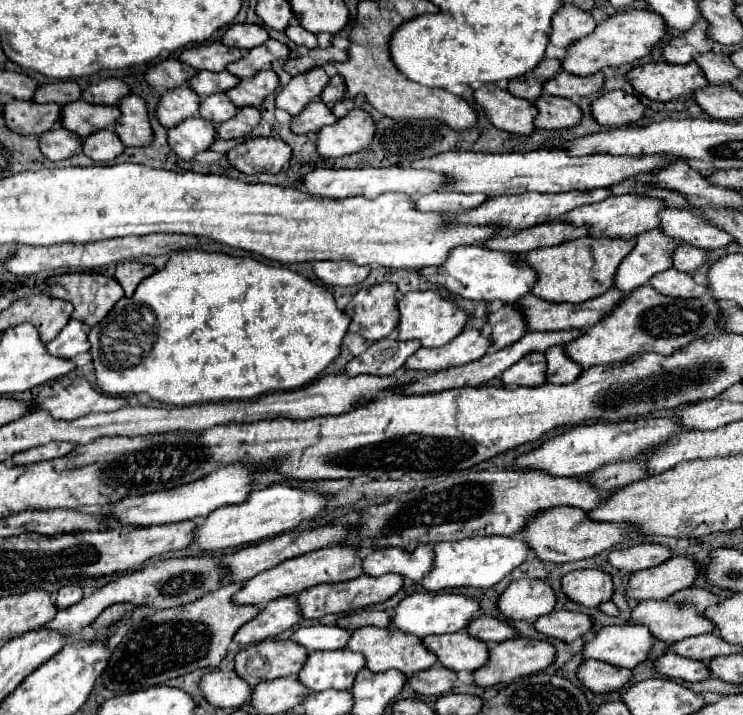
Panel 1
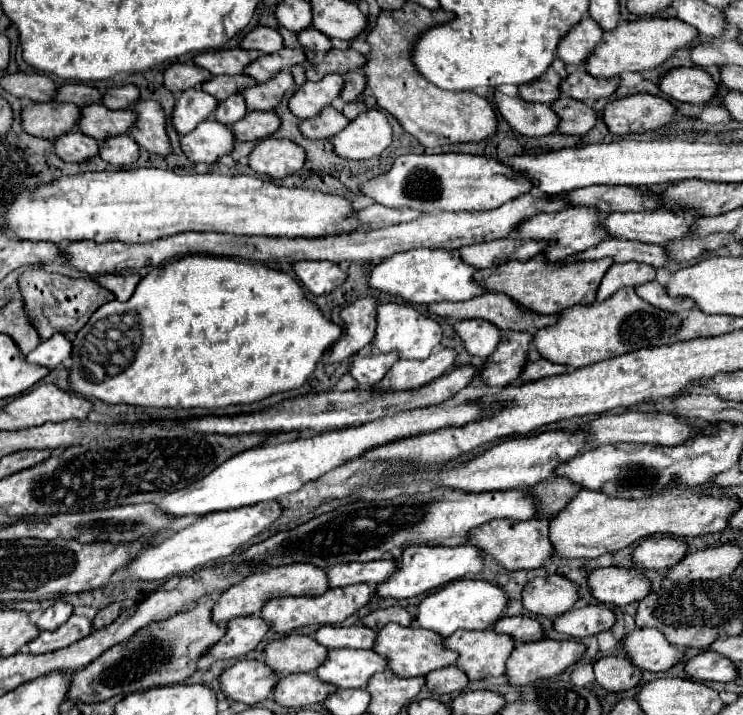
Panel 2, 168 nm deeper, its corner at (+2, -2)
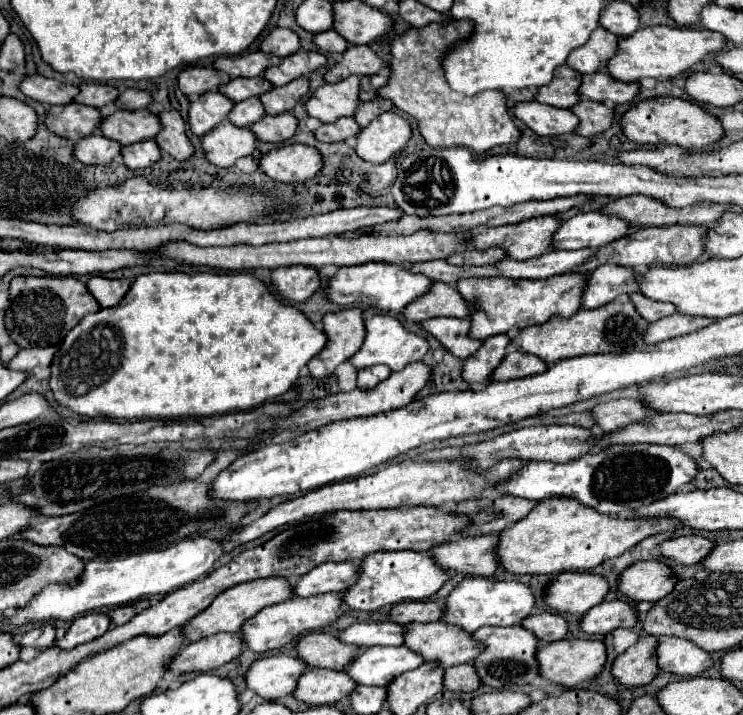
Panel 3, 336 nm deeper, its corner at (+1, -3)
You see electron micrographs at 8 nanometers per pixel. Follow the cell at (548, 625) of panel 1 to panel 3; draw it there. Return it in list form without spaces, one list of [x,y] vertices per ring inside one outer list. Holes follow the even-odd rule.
[[[604,600],[590,608],[582,620],[580,630],[586,634],[610,634],[616,628],[630,628],[636,624],[636,610],[622,600]]]

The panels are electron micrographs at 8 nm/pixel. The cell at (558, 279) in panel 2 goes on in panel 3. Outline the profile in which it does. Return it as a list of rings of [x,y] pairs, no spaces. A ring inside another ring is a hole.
[[[568,272],[546,280],[510,280],[510,278],[464,278],[458,280],[458,292],[476,304],[474,316],[470,316],[470,336],[486,340],[494,334],[506,334],[510,330],[522,330],[526,326],[542,324],[550,316],[574,316],[582,308],[582,292],[588,284],[588,274]]]

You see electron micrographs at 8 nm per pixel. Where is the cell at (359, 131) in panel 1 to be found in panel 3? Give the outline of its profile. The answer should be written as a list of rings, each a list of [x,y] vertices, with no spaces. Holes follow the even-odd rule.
[[[382,112],[356,136],[356,154],[372,164],[386,162],[410,140],[410,124],[396,112]]]

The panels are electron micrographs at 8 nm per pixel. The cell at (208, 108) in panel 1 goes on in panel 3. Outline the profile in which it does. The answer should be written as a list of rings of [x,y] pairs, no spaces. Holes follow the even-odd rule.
[[[250,98],[250,100],[238,102],[238,104],[230,110],[228,120],[230,120],[234,126],[250,126],[250,124],[258,122],[262,116],[264,116],[262,102],[260,102],[258,98]]]

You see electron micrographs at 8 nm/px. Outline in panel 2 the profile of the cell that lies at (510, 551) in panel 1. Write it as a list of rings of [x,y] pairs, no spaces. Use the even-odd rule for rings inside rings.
[[[409,545],[405,547],[403,555],[397,561],[397,571],[389,575],[383,583],[377,585],[375,597],[387,599],[409,599],[423,595],[427,591],[433,591],[445,583],[457,581],[461,577],[467,577],[467,573],[479,573],[483,567],[483,555],[473,545],[461,545],[461,547],[425,547],[425,545]]]

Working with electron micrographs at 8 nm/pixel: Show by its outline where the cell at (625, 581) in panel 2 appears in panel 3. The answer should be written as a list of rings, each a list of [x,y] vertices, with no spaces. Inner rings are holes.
[[[636,562],[618,574],[618,590],[630,602],[656,602],[670,594],[676,584],[672,570],[658,562]]]

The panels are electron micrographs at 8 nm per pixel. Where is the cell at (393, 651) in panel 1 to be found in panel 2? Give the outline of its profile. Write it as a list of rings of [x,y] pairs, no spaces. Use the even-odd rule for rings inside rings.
[[[389,623],[377,633],[377,643],[375,643],[373,649],[377,653],[385,655],[389,659],[389,669],[395,675],[401,675],[401,677],[427,675],[435,669],[455,665],[455,661],[459,657],[455,651],[449,651],[443,645],[443,637],[437,635],[435,631],[429,631],[429,629],[423,629],[423,627],[417,627],[417,625],[403,627],[403,625],[397,625],[397,623]]]

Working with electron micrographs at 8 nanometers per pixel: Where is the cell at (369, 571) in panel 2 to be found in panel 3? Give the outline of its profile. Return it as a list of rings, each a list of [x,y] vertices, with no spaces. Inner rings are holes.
[[[354,562],[318,564],[318,568],[310,570],[296,582],[294,592],[302,598],[324,592],[344,592],[344,588],[354,584],[354,580],[358,580],[358,564]]]

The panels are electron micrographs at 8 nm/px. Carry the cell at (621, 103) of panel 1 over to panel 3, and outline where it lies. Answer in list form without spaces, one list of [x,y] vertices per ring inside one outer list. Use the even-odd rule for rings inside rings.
[[[650,98],[636,102],[624,116],[622,116],[622,132],[626,138],[630,138],[636,144],[650,144],[650,146],[662,146],[662,144],[678,144],[684,150],[696,152],[704,150],[712,142],[720,140],[722,126],[718,120],[704,112],[698,104],[682,98]]]

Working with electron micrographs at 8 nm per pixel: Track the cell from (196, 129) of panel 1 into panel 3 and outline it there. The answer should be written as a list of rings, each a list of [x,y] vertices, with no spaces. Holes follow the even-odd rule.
[[[222,120],[218,128],[212,128],[202,136],[202,150],[206,160],[214,166],[228,168],[238,158],[252,154],[256,148],[256,136],[248,128],[238,128],[228,120]]]

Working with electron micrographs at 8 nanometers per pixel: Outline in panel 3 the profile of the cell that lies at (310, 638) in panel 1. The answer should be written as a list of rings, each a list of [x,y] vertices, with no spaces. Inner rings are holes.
[[[360,622],[338,632],[338,638],[344,640],[344,644],[354,644],[358,648],[400,646],[402,628],[404,626],[394,622]]]

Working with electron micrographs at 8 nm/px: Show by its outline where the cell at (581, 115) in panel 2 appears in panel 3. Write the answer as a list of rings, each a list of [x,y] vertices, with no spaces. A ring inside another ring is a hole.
[[[580,98],[580,102],[574,104],[570,110],[580,120],[580,124],[576,128],[576,134],[580,134],[580,136],[596,136],[596,134],[608,130],[612,124],[612,118],[614,118],[612,108],[608,108],[600,102],[586,100],[586,98]]]

